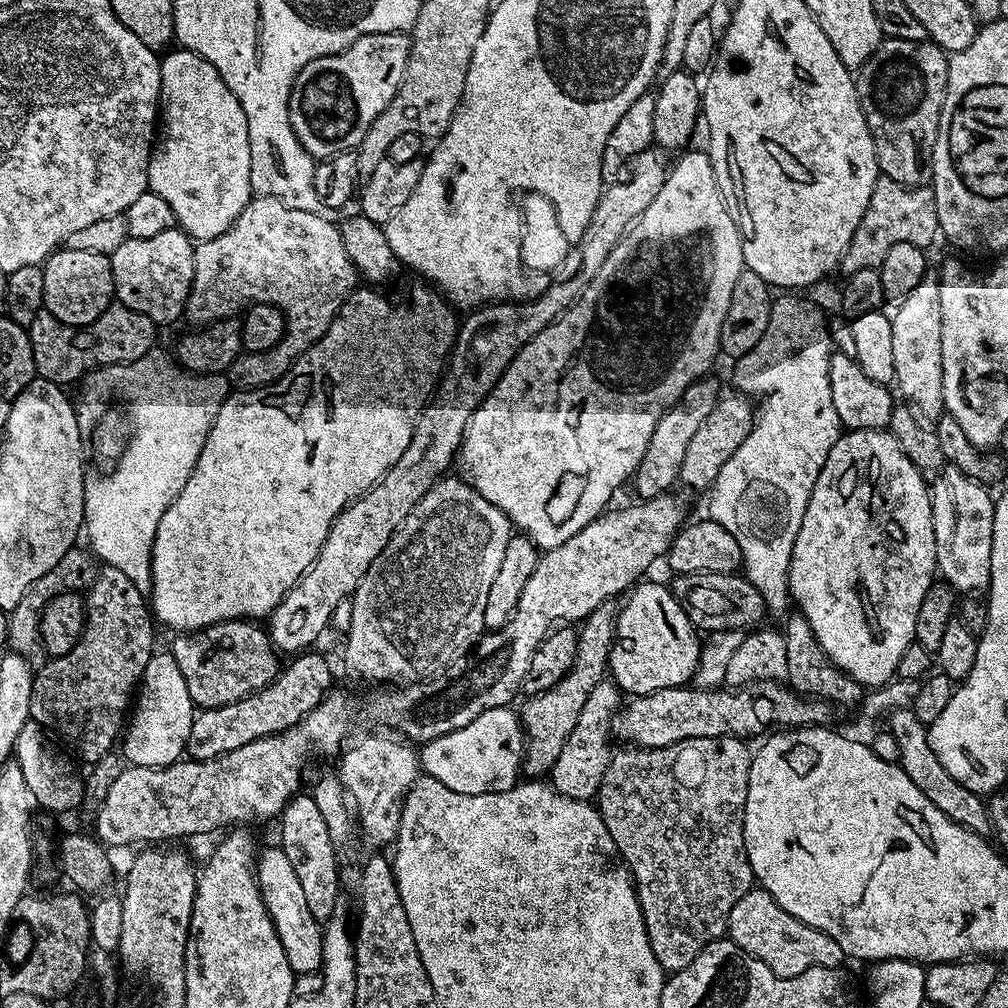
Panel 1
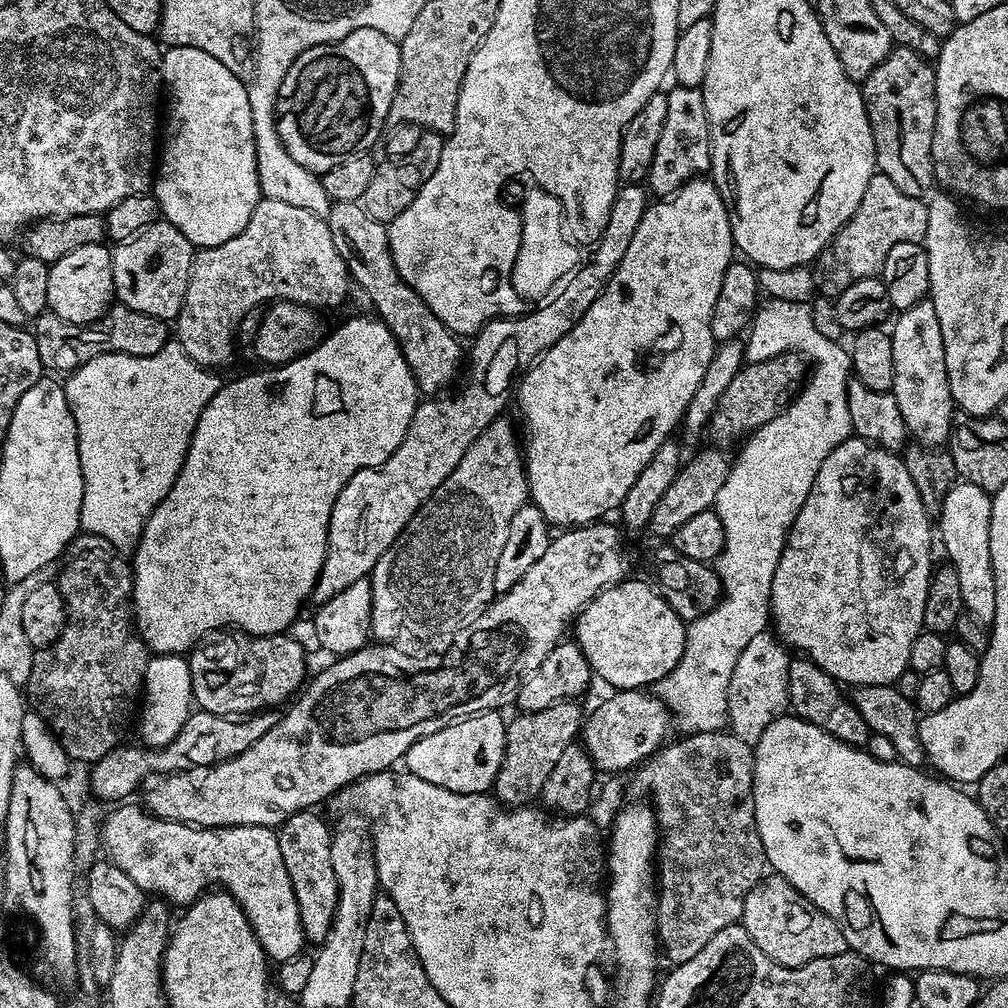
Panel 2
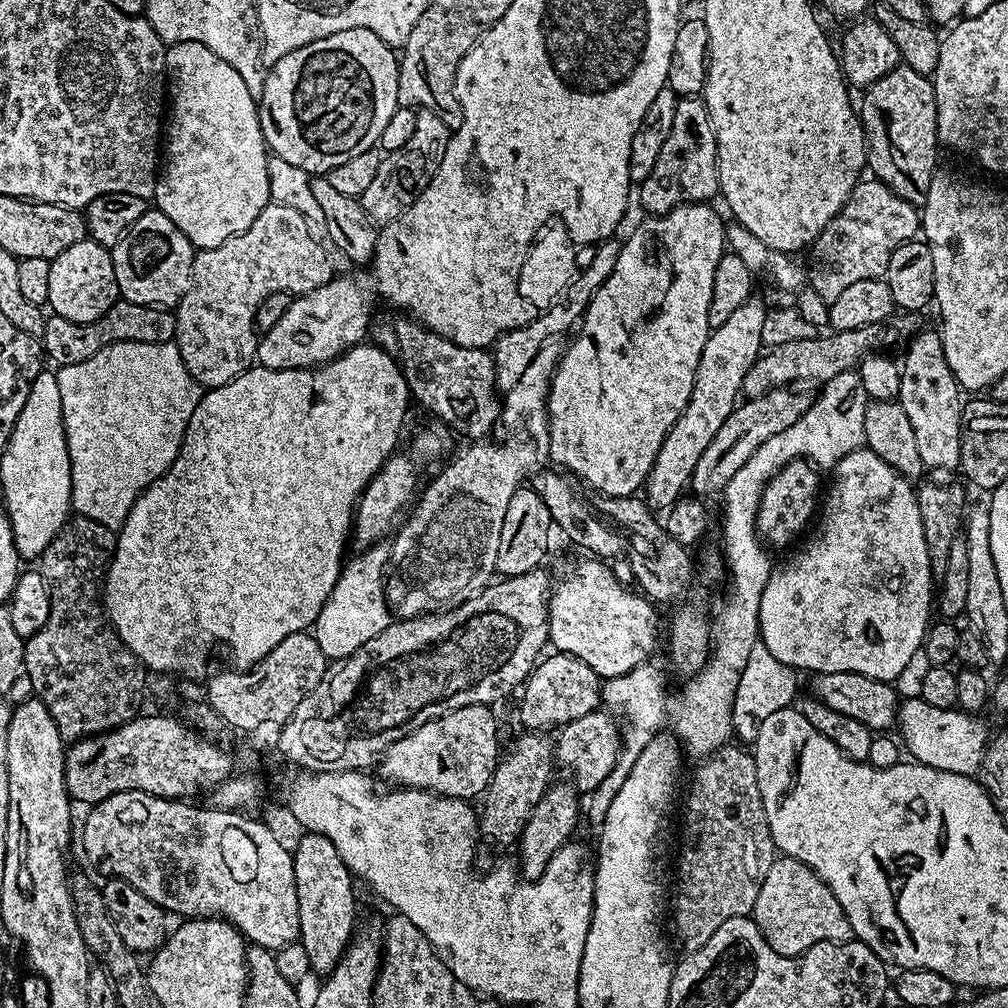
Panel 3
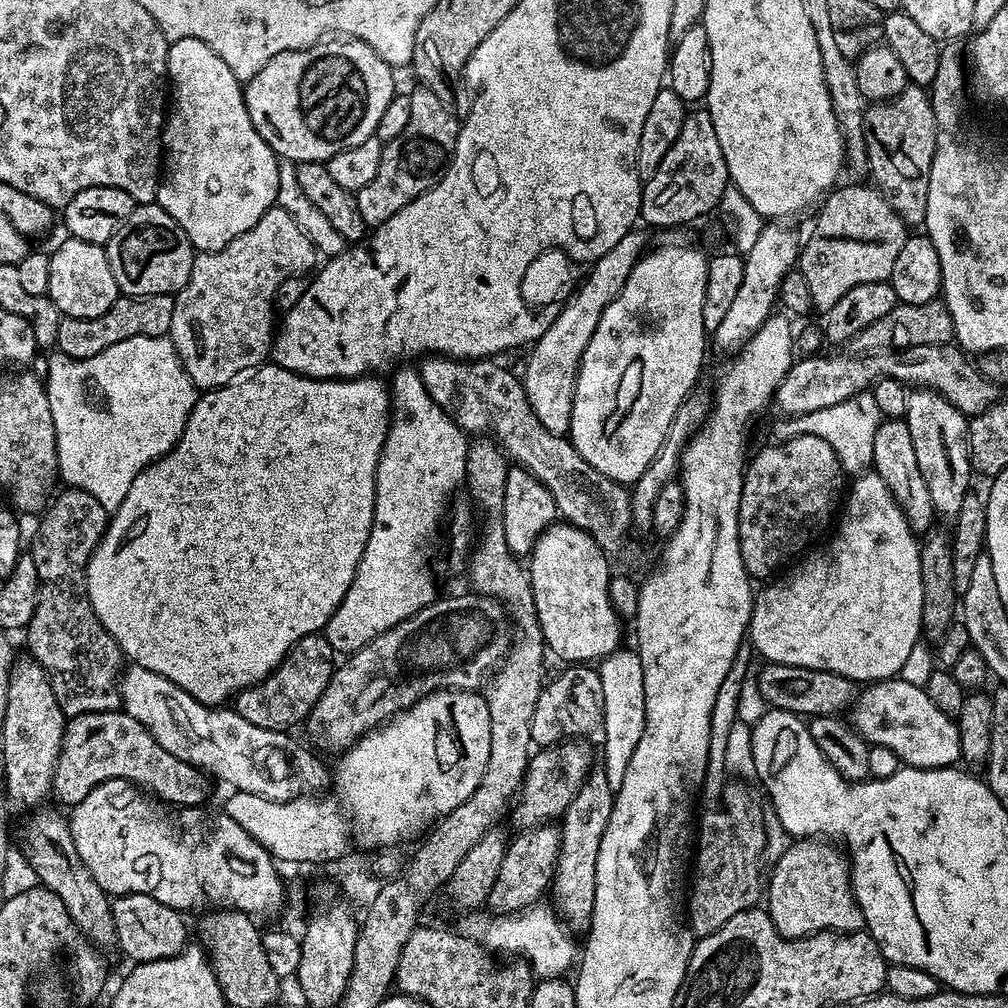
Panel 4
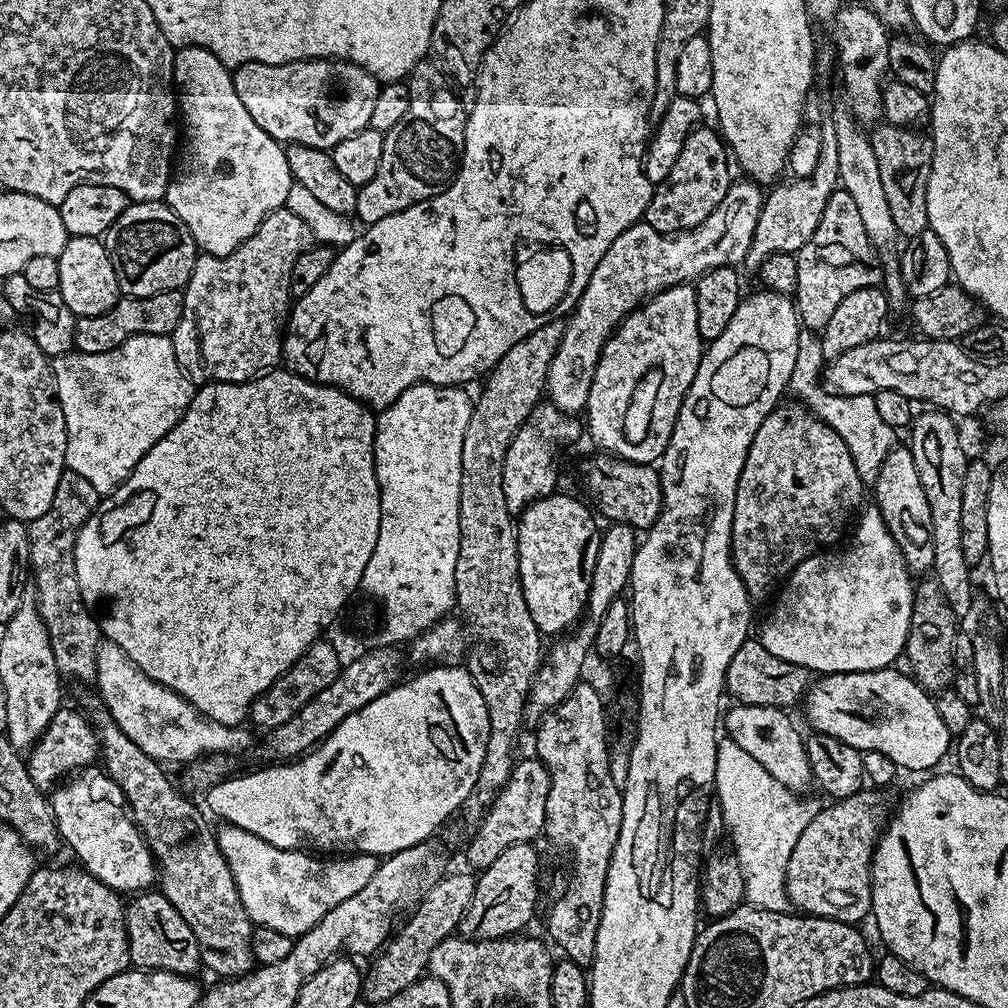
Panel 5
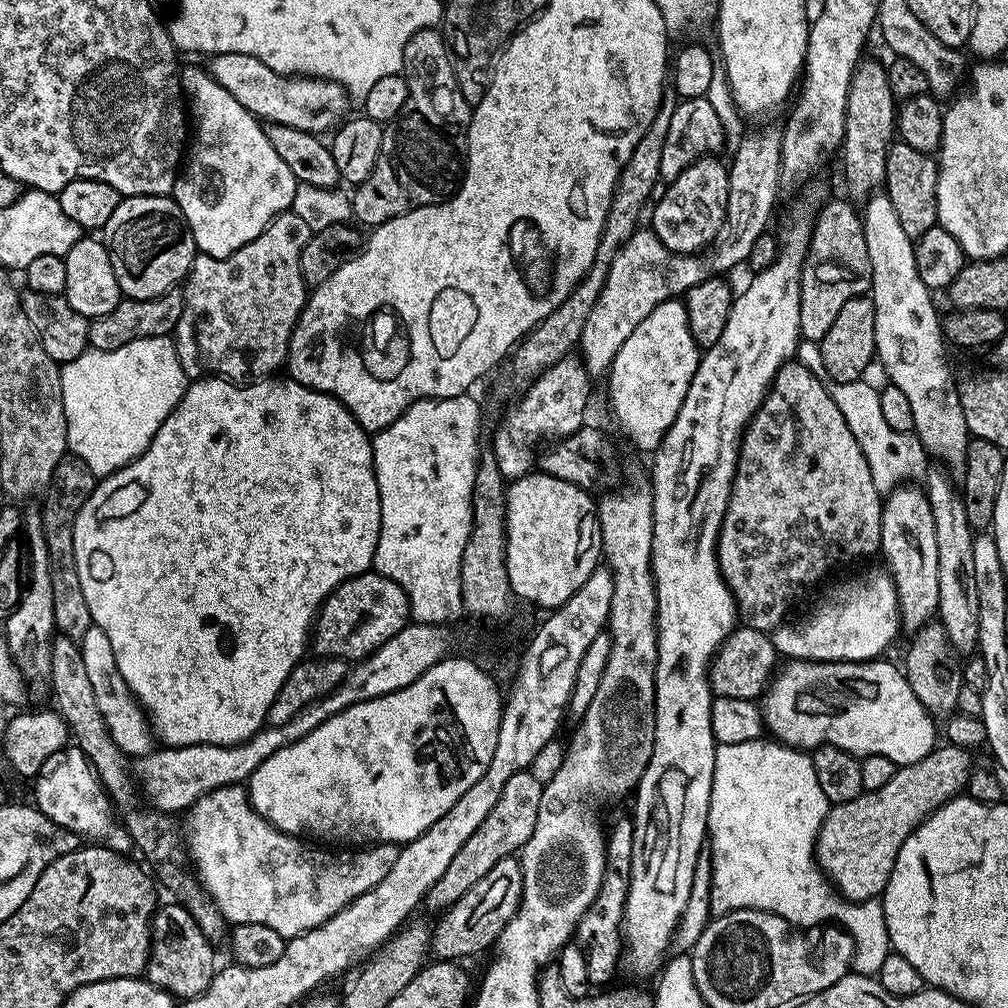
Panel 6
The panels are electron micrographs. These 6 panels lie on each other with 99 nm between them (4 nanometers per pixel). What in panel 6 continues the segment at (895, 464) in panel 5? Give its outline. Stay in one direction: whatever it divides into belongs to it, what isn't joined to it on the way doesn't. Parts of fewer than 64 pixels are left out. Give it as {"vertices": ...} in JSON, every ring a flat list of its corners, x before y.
{"vertices":[[897,486,883,497,882,503,880,552,896,587,903,631,911,634,937,615,938,542,932,536,934,514,930,514,928,493,920,486]]}

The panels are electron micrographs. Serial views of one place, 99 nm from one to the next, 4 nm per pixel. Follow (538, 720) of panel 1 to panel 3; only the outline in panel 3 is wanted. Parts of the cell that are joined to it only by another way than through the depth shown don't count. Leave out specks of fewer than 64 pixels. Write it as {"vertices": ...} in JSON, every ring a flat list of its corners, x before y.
{"vertices":[[535,730,523,733,512,744,508,753,501,755,496,762,492,780,482,793,484,809,478,812,478,839,476,842,475,867,488,870,497,863,499,852,519,841,524,832,526,822,530,822,530,814,534,814,534,806,544,797,544,791,553,783,554,744,547,735]]}

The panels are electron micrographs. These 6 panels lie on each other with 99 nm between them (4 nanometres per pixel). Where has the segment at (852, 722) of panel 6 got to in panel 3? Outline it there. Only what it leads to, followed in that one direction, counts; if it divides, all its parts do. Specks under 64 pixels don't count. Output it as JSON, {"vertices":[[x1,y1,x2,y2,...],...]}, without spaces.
{"vertices":[[923,702,916,704,901,703,898,717,899,739,913,761,917,764,925,764,931,768,937,768,950,774,962,774,963,776,975,777,980,771,980,764,984,761,984,751,988,749,990,731,980,721,981,717,976,714,969,714,963,710,941,710,932,708]]}

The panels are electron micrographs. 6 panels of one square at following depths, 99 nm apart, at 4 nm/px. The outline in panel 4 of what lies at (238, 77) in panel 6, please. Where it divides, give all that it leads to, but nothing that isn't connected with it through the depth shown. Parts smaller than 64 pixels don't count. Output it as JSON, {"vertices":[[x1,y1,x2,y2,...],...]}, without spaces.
{"vertices":[[328,38,312,48,274,54,262,71,243,85,246,110,250,114,250,122,254,122,254,130,262,134,277,157,296,164,327,162,334,158,334,154,350,150,352,146,362,146,362,142,375,137,386,106,390,106,398,92,392,72,393,65,387,64,374,49,366,46,366,42]]}

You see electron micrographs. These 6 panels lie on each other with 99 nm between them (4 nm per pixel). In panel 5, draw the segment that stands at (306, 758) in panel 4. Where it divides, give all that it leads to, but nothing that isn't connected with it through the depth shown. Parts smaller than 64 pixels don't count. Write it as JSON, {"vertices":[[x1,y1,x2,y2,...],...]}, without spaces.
{"vertices":[[101,639,96,659,95,691,102,698,106,710,122,726,122,734,139,746,150,758,168,764,187,766,193,760,240,752,248,744,247,727,219,724,203,716,186,698,174,690,154,682,110,639]]}

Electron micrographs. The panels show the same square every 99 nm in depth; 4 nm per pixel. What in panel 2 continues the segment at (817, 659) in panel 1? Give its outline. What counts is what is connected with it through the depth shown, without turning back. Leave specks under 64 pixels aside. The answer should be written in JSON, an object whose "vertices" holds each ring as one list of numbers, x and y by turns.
{"vertices":[[790,660,789,705,791,711,800,719,818,726,818,730,830,734,830,738,838,738,838,742,859,749,863,749,868,743,870,733,866,718,862,718,862,714,858,714,858,710,852,705,851,695,845,691,840,681,826,674,826,670,822,670,822,666,818,666,813,660]]}

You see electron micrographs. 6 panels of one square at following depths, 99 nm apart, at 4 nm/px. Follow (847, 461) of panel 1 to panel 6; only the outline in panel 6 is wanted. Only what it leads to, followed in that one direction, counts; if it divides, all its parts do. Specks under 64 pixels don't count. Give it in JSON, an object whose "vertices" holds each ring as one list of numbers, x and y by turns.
{"vertices":[[883,567,860,572,824,592,824,597,805,614,801,620,789,619,778,628,772,629,772,645,781,657,791,660,876,660,892,644,896,631,901,631,900,607,896,597,896,587,892,575]]}

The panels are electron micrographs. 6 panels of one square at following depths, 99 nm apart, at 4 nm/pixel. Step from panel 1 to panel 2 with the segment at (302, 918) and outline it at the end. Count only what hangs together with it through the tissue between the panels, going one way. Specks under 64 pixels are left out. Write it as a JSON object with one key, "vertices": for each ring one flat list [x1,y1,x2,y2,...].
{"vertices":[[133,802,121,803,119,806,113,807,111,811,107,813,103,823,102,848,106,853,107,859,111,860,114,866,118,866,118,870,126,870,126,875,128,875,145,894,152,895,153,892,153,894,156,895,153,897,159,898,169,905,175,906,175,904,180,904,179,906,187,906,195,902,200,896,203,896,205,892,219,886,223,891,230,893,230,895,236,899,238,906,242,906,242,910,246,914,246,918,250,922,250,926,254,930,254,934,258,938,258,942,262,946,262,950,269,961,279,965,290,958,301,955,301,953,305,951,306,941,304,939,304,931,302,930,302,918,298,914,298,898,294,898,294,886,290,882,290,874,286,874,286,862,282,858,280,838,273,829,263,828,262,826,198,828,191,824,183,824,177,820,163,820,162,818,153,816,151,812,145,810,139,803,137,803,138,805,132,803]]}

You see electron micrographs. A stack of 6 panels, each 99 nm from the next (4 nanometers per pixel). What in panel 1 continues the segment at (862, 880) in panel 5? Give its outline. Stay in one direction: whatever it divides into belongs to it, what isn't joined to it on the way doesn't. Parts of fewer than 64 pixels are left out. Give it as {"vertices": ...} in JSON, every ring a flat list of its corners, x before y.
{"vertices":[[753,886,734,902,726,936,754,958,766,962,766,966,782,978,797,976,811,968,839,968,846,960,842,946,838,946,834,938,788,914,765,888,759,886]]}

